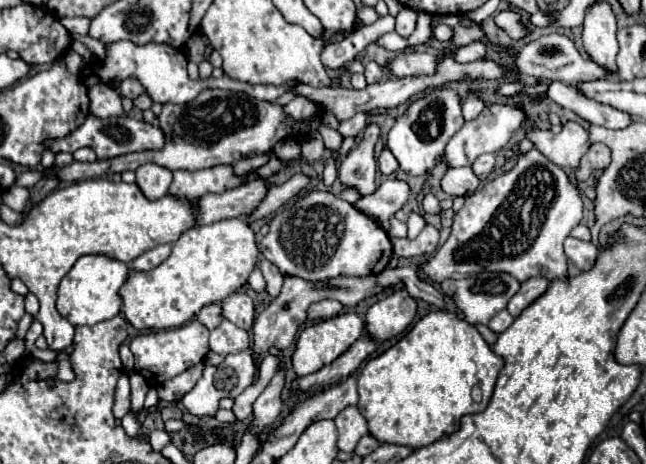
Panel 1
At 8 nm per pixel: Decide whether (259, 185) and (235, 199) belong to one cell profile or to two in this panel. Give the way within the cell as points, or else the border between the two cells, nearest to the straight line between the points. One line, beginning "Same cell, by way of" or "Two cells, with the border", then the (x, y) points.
Same cell, by way of (246, 190)

